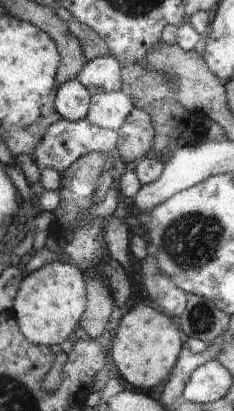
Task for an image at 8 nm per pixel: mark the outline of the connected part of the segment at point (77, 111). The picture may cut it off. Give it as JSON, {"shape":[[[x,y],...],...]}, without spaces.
{"shape":[[[76,79],[61,84],[56,97],[57,111],[67,121],[85,120],[90,106],[89,90]]]}

